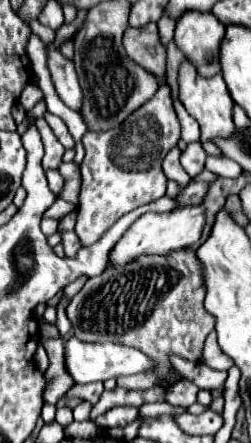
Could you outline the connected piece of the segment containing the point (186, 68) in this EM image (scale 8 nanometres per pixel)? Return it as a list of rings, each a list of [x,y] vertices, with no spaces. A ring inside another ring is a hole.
[[[183,61],[179,67],[179,101],[189,111],[189,115],[197,119],[201,127],[201,141],[209,141],[213,137],[231,137],[235,133],[235,125],[231,119],[231,109],[235,103],[221,75],[205,79],[195,71],[195,65],[191,65],[191,61]]]

